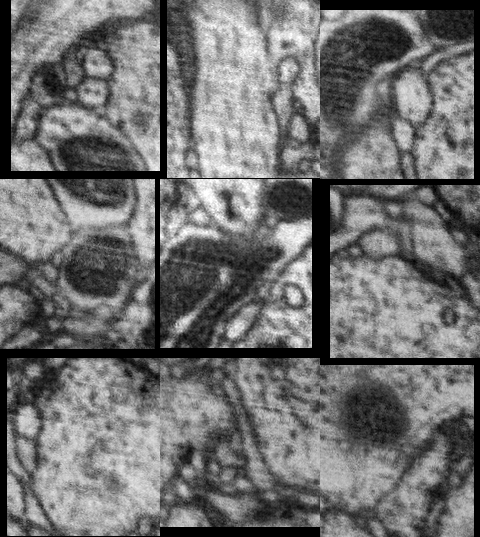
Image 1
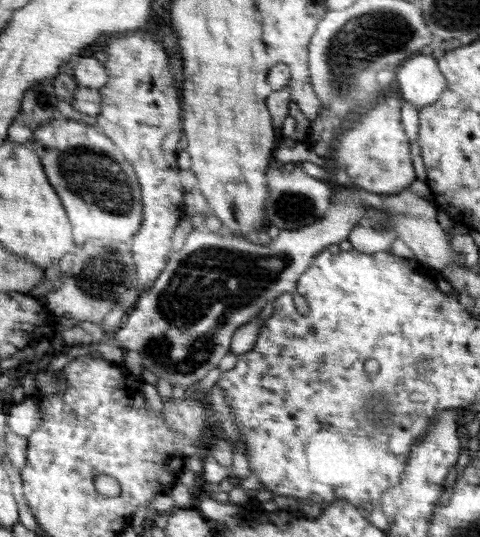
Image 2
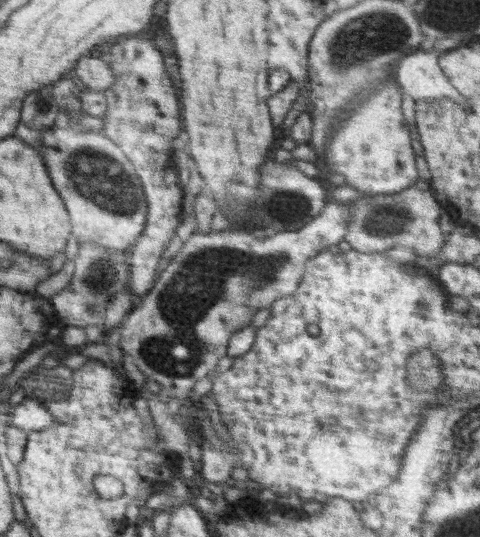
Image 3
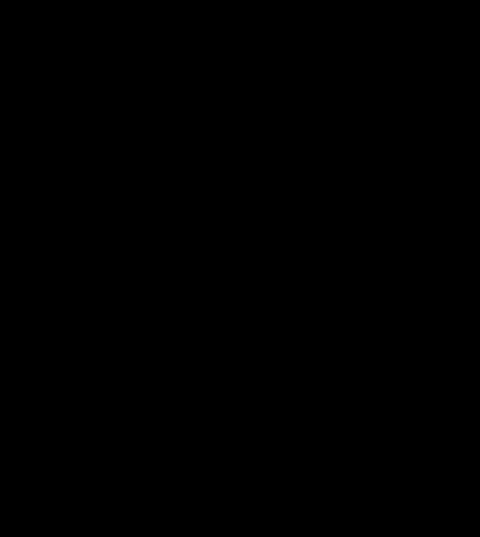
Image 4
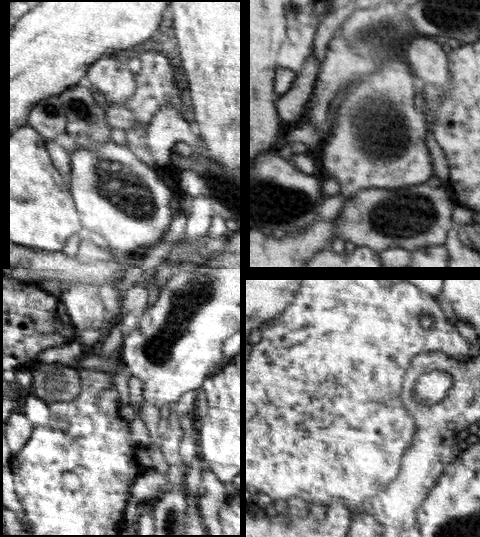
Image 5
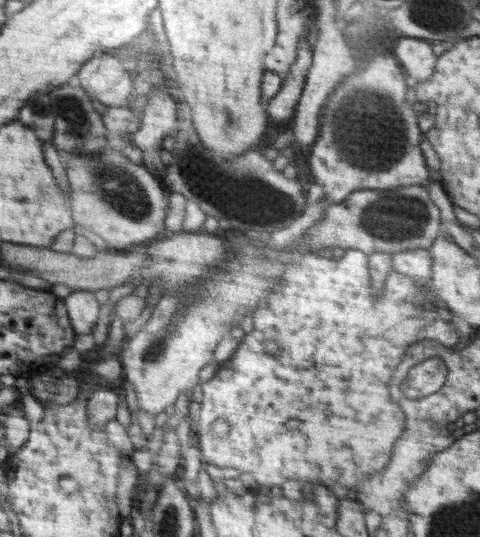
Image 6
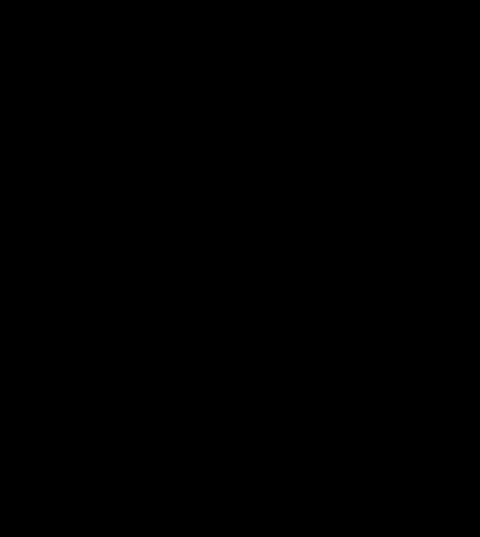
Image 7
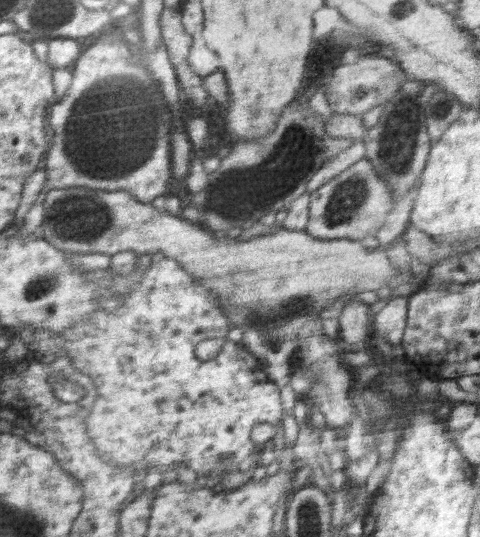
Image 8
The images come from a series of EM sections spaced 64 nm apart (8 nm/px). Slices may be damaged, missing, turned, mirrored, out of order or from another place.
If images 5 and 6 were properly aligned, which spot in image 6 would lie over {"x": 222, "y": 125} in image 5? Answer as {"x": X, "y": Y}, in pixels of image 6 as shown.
{"x": 212, "y": 123}

